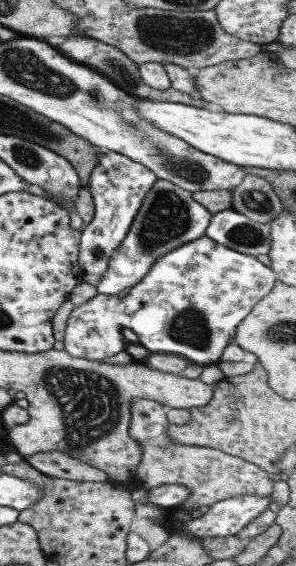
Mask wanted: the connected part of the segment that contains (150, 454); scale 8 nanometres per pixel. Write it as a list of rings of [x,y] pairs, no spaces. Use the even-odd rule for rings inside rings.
[[[134,399],[130,402],[130,423],[127,432],[140,444],[142,456],[135,470],[139,486],[153,488],[159,485],[178,484],[190,488],[190,495],[178,505],[180,511],[203,509],[229,497],[254,495],[270,496],[272,481],[266,471],[238,457],[202,446],[178,445],[168,439],[166,408],[156,402]]]

